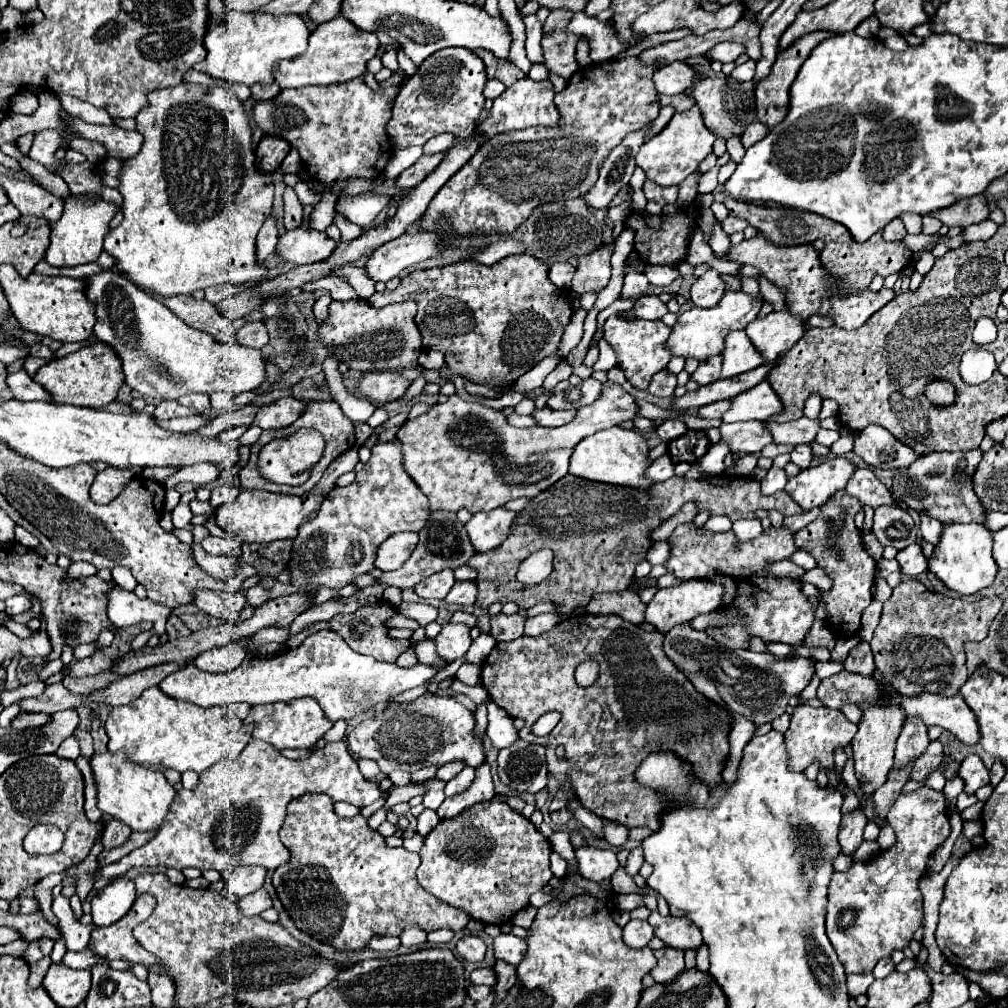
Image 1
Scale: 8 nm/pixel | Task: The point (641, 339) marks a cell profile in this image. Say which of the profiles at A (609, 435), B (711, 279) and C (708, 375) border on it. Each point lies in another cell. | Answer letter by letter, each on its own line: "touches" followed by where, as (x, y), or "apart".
A: apart
B: apart
C: apart

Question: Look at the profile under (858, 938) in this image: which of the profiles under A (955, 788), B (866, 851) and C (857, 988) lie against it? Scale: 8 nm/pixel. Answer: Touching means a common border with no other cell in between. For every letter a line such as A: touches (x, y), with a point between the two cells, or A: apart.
A: touches (946, 800)
B: touches (868, 859)
C: touches (858, 973)

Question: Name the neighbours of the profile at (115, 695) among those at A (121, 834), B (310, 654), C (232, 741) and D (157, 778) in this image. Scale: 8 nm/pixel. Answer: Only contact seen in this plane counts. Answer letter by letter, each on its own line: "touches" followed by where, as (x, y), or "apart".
A: apart
B: touches (169, 674)
C: touches (136, 697)
D: apart

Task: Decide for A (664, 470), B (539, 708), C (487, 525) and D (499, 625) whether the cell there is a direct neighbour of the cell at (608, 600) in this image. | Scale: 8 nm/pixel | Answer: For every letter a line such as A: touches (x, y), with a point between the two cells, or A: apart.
A: apart
B: touches (614, 614)
C: apart
D: apart

